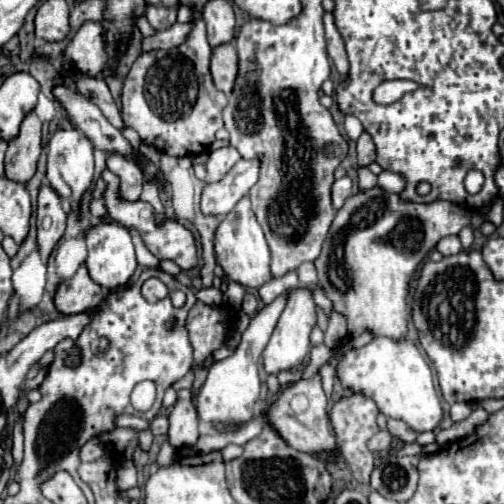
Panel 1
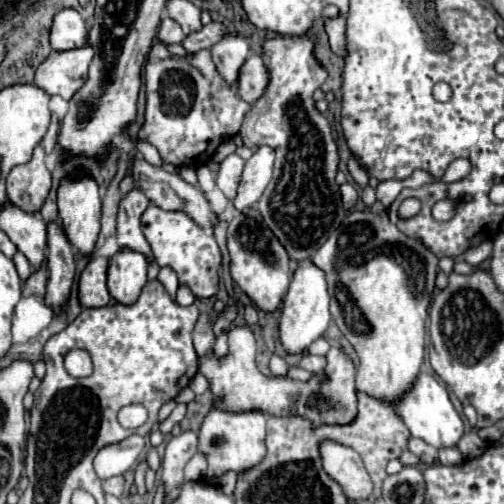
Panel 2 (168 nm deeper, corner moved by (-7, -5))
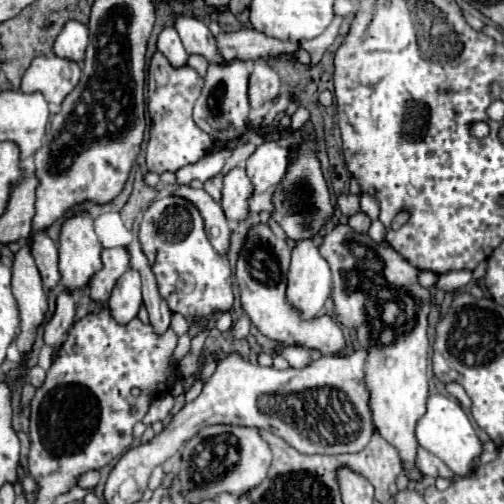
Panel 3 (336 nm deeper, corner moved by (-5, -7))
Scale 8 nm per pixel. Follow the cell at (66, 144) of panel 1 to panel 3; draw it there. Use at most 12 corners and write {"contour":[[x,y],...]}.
{"contour":[[88,214],[60,232],[60,274],[68,292],[88,288],[102,246]]}

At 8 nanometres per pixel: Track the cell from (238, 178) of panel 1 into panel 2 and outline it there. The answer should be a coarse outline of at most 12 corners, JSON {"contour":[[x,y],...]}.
{"contour":[[260,146],[232,200],[238,212],[258,202],[272,178],[274,150]]}

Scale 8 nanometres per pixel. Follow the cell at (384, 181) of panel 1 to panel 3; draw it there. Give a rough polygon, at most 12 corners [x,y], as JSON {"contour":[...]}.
{"contour":[[362,192],[362,212],[370,220],[380,212],[374,196]]}

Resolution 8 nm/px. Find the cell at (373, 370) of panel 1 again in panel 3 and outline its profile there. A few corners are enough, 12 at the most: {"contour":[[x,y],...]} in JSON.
{"contour":[[428,398],[416,438],[456,476],[484,452],[456,398]]}

